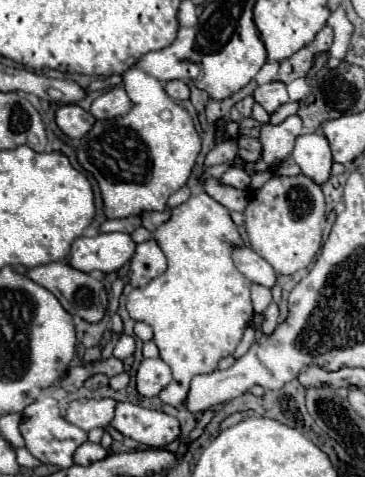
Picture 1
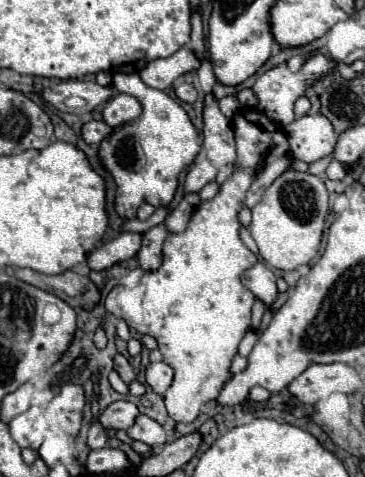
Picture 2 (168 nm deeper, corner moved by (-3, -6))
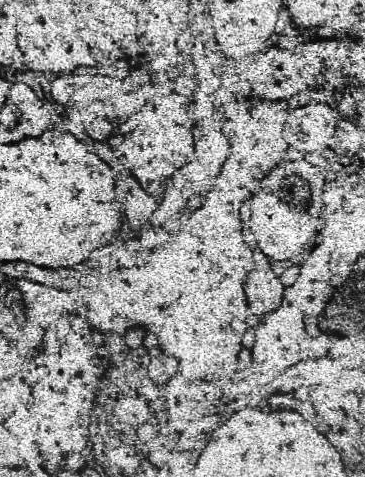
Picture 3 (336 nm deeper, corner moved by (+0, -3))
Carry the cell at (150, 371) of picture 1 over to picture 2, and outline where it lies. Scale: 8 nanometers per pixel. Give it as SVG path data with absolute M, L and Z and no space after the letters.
M153 362L153 364L149 364L149 368L145 372L145 378L147 378L147 384L157 394L163 394L173 382L173 368L167 366L165 362Z

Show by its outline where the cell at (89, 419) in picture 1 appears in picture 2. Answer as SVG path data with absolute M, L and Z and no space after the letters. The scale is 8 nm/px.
M113 402L107 406L107 410L99 416L101 424L105 428L115 428L115 430L129 430L135 424L135 418L139 416L139 408L133 402Z

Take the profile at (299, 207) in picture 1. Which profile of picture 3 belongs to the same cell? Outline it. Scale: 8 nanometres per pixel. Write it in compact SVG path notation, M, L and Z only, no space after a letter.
M282 161L262 181L262 187L252 195L252 215L248 231L256 239L258 249L274 261L290 261L308 243L322 213L322 171L302 161Z

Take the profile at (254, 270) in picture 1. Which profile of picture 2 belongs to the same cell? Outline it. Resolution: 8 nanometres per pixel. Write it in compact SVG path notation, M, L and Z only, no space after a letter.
M257 262L253 268L249 268L243 276L241 282L253 292L255 298L259 298L265 304L265 314L263 314L263 324L261 330L269 324L269 320L273 318L271 312L271 304L277 298L277 284L275 284L275 274L271 268L267 268L263 262Z

